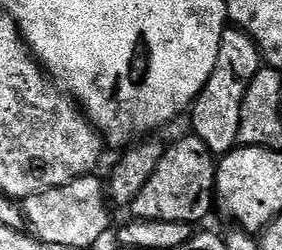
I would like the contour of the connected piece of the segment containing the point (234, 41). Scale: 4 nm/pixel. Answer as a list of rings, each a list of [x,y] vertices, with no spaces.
[[[225,28],[222,43],[218,43],[218,63],[214,63],[214,71],[210,71],[210,79],[206,79],[206,87],[196,96],[190,106],[192,113],[191,132],[214,155],[223,155],[232,152],[238,145],[238,122],[242,120],[242,99],[246,99],[246,87],[250,87],[250,79],[258,75],[262,68],[260,52],[241,29]]]

